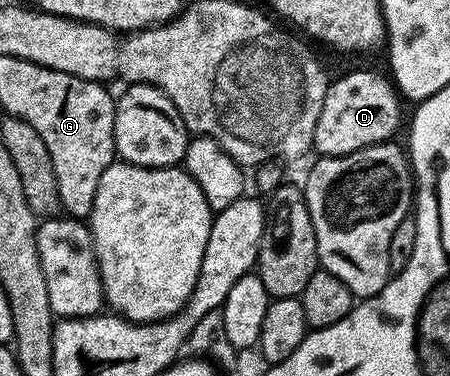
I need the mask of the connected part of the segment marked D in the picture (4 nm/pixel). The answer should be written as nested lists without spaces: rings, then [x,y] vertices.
[[[347,73],[325,90],[320,117],[316,119],[313,146],[316,154],[340,157],[364,149],[367,145],[377,145],[380,141],[394,138],[394,133],[399,129],[400,98],[392,82],[384,77],[378,77],[375,73]]]

